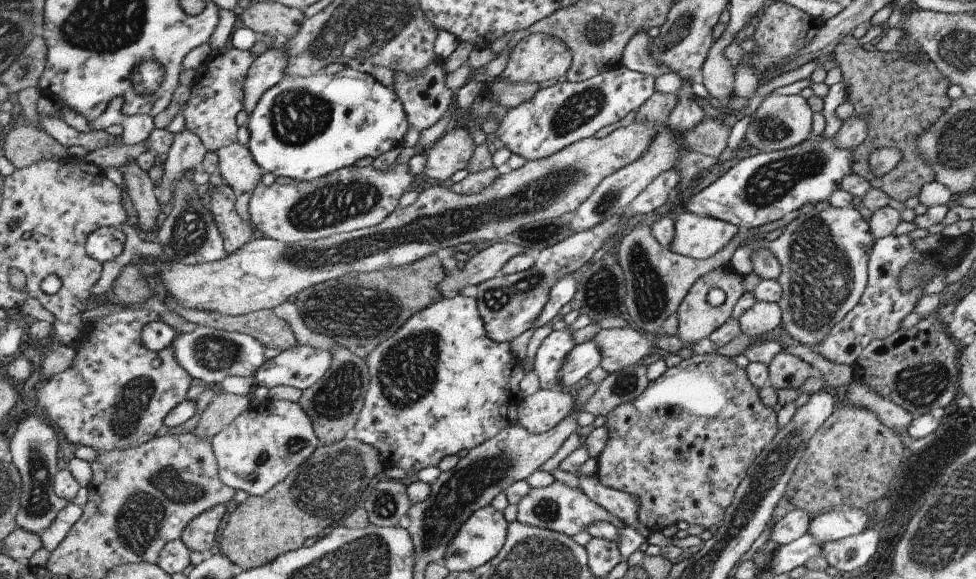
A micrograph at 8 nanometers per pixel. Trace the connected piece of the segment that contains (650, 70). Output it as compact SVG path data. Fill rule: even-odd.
M637 31L634 35L631 35L623 47L619 66L623 66L630 71L653 75L656 78L658 75L670 71L666 67L655 63L648 56L648 39L649 36L645 31Z

